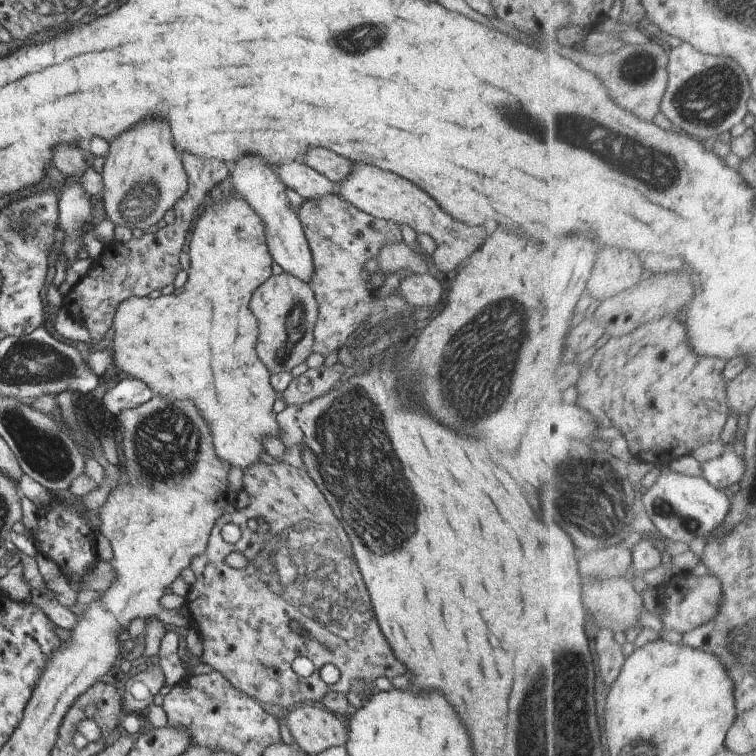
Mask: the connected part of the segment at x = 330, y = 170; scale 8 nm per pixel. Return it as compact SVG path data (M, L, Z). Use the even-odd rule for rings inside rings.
M305 148L300 162L325 176L331 183L341 182L351 170L351 161L325 148Z

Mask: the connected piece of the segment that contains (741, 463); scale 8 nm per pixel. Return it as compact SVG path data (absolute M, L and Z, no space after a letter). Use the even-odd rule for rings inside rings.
M731 449L719 458L701 463L702 477L713 486L728 490L729 486L739 484L746 472L744 456L735 454Z

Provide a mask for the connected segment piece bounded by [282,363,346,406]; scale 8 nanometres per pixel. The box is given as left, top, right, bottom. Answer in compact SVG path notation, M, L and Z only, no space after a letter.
M339 363L333 366L321 365L319 368L308 368L297 378L292 378L287 388L283 390L282 399L286 405L301 406L303 403L309 403L328 392L345 370L345 366Z

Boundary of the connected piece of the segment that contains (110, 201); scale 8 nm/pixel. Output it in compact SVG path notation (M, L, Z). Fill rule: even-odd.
M139 120L129 130L107 142L108 150L101 170L103 210L106 220L116 226L145 231L162 220L163 214L185 194L185 170L180 153L175 150L167 124L159 120Z

